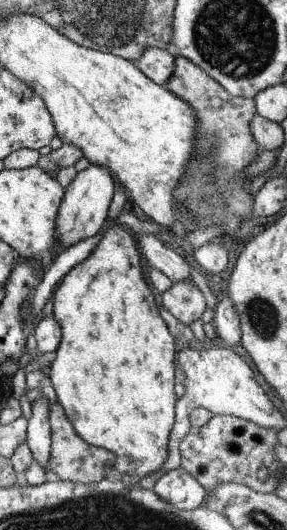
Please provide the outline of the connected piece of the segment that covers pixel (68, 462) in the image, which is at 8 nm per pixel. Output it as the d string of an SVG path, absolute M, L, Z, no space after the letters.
M47 402L49 404L49 414L47 414L47 422L49 422L50 430L50 448L51 456L49 456L49 471L53 478L62 481L82 482L83 484L95 484L104 479L107 466L111 466L114 456L111 452L93 445L83 442L71 423L65 418L65 414L60 404L57 402Z

